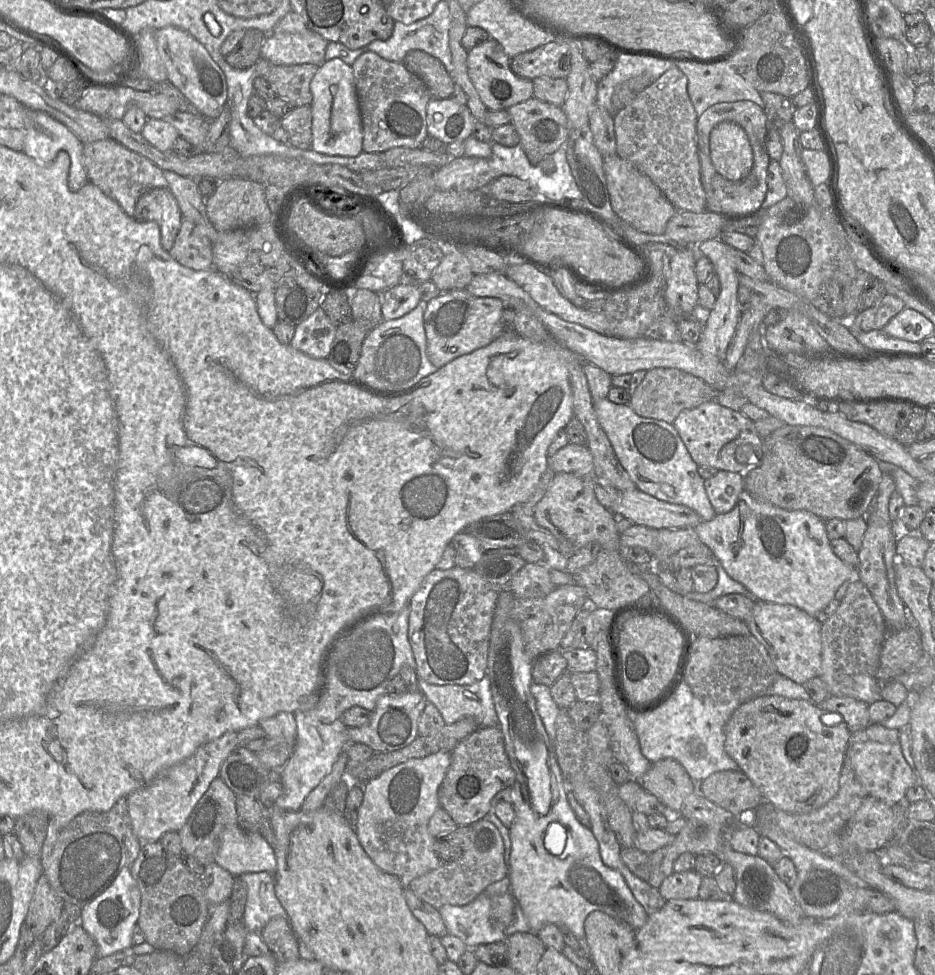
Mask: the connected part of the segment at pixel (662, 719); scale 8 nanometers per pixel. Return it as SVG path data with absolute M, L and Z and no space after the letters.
M684 681L671 699L657 710L633 716L641 753L651 763L674 759L690 778L700 783L720 771L740 771L738 764L726 753L725 726L735 710L743 703L715 703L695 696Z

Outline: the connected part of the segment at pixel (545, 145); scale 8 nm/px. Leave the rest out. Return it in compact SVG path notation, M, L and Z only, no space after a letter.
M535 97L509 107L507 112L510 123L519 135L519 145L533 165L554 153L566 142L570 133L570 126L562 107L543 102Z

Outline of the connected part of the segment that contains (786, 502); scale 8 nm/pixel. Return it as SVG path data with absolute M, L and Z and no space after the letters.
M784 425L770 434L768 438L764 439L763 460L761 465L742 476L745 490L759 502L770 503L785 510L809 511L825 521L831 518L839 518L846 521L866 517L869 513L870 503L877 491L882 475L883 473L879 467L878 460L875 457L834 432L822 427Z

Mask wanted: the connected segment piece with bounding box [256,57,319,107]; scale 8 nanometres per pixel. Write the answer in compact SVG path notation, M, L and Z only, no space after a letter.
M259 58L256 62L258 77L266 79L276 92L276 96L284 99L294 107L310 105L312 94L310 82L319 65L274 65Z

